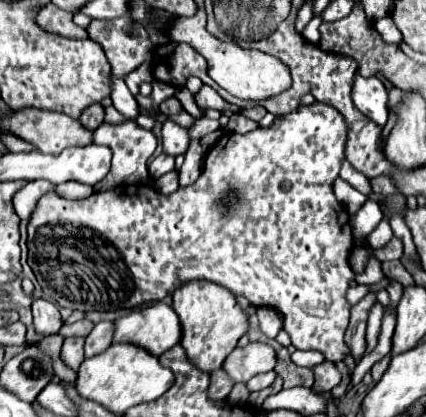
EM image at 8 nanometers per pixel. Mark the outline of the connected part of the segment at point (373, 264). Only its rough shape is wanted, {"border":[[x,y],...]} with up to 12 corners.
{"border":[[370,260],[357,284],[376,284],[384,278],[378,260]]}

